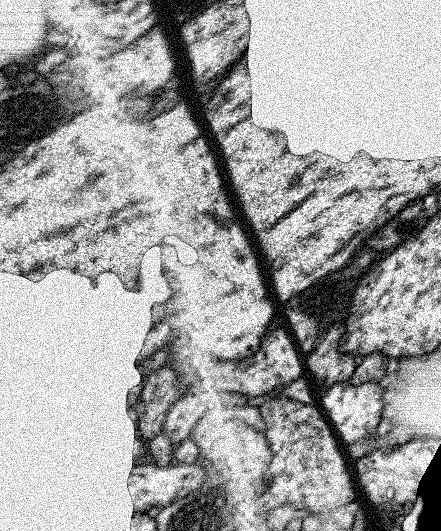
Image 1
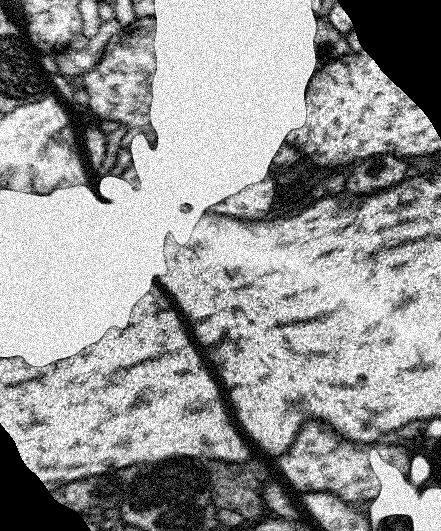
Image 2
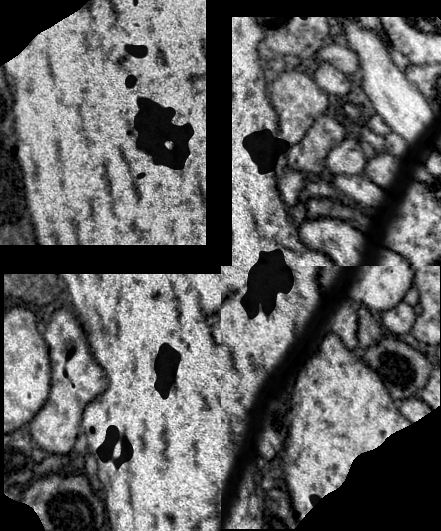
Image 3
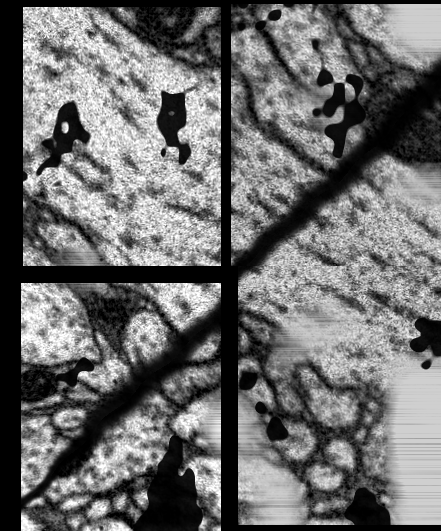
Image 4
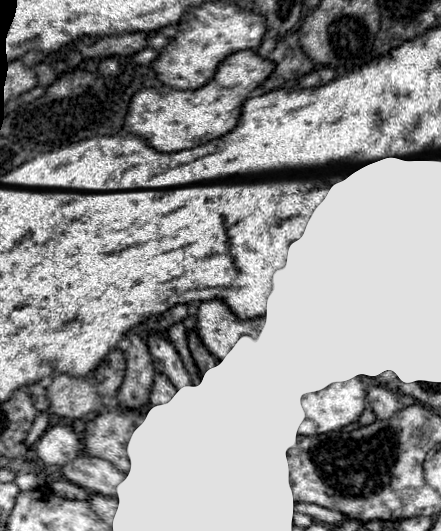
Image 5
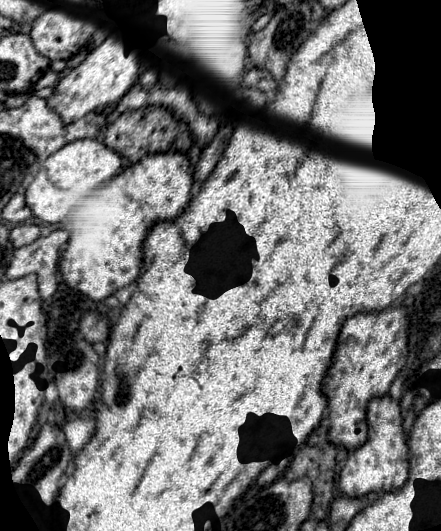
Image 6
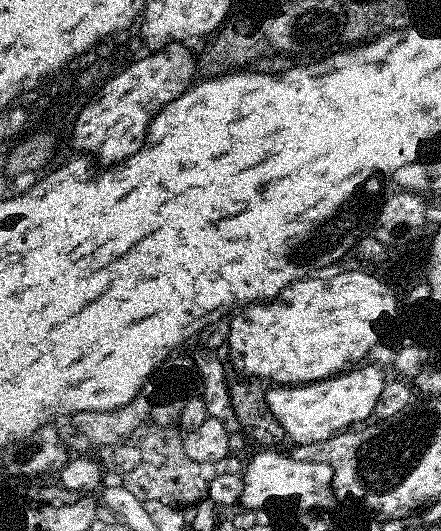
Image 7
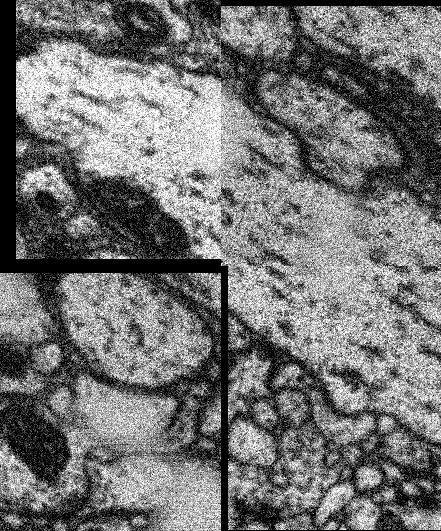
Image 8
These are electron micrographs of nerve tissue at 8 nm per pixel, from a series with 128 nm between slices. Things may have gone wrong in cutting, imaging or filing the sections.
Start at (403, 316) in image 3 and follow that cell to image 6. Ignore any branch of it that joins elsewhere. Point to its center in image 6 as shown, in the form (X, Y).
(17, 211)

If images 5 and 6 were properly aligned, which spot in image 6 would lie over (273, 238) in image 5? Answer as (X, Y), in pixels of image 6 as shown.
(170, 293)

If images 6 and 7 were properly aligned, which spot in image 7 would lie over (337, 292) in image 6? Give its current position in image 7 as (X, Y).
(138, 178)

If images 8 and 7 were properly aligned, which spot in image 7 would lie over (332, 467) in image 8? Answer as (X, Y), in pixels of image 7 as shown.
(123, 467)

